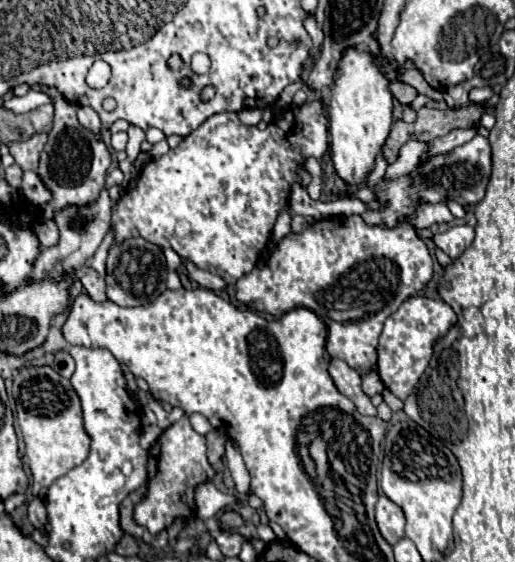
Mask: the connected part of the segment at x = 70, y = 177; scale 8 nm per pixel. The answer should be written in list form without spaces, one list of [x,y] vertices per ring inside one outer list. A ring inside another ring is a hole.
[[[49,88],[49,96],[53,98],[55,120],[53,120],[53,128],[49,130],[49,140],[41,152],[41,160],[37,168],[41,182],[51,192],[51,200],[39,206],[39,214],[45,218],[53,218],[57,212],[65,210],[67,206],[85,206],[97,200],[99,192],[105,186],[107,168],[111,164],[107,146],[101,140],[95,140],[93,132],[89,132],[77,122],[75,104],[67,102],[55,88]]]

